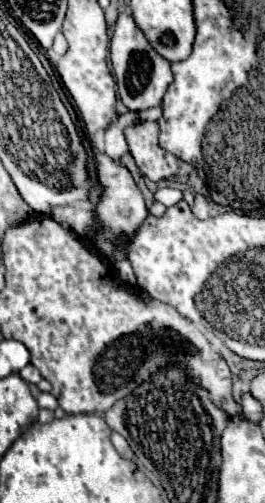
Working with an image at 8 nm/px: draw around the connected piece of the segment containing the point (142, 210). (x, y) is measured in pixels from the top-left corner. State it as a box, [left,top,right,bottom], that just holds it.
[89,152,148,262]

